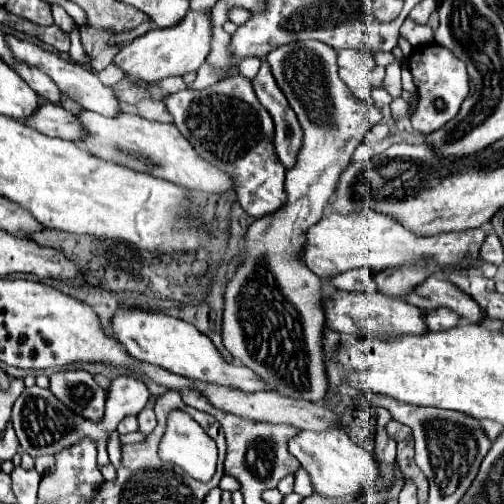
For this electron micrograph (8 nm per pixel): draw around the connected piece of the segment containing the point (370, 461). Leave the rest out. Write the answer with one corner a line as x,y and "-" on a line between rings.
338,429
328,433
300,431
288,447
290,453
300,461
302,469
310,475
314,493
322,497
334,499
334,497
350,497
356,493
374,497
394,487
394,479
386,477
382,465
378,465
378,461
370,453
366,453
360,445
356,445
346,431

